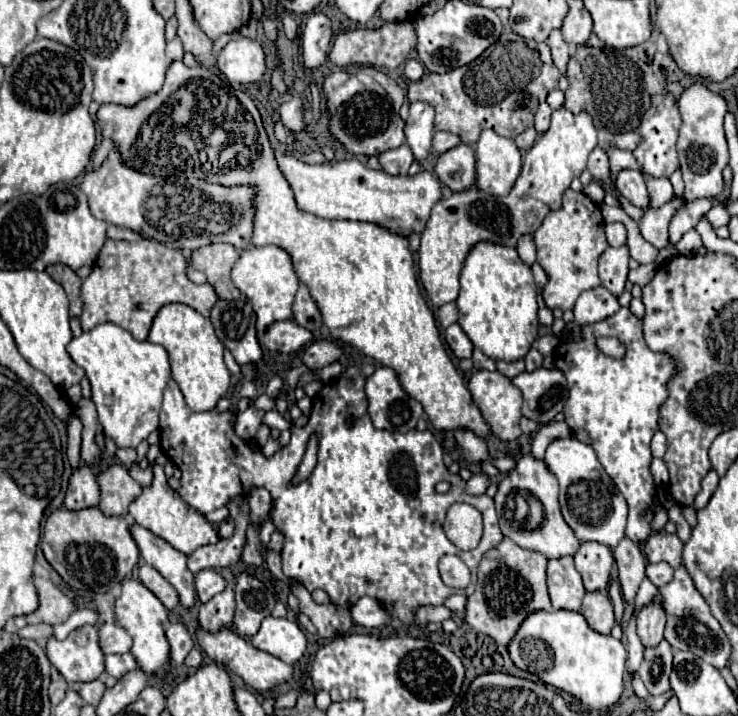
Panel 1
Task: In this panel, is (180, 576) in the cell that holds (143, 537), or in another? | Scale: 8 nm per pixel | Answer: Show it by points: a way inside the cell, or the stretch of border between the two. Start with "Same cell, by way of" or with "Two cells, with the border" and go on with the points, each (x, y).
Same cell, by way of (161, 560)

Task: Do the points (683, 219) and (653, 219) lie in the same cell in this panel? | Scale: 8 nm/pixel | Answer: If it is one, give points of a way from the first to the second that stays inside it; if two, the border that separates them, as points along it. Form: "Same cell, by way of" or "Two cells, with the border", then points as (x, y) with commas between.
Two cells, with the border (671, 244), (669, 237), (669, 225), (672, 221), (672, 218), (674, 217), (674, 214), (676, 214), (678, 210), (681, 210), (685, 206), (685, 201)

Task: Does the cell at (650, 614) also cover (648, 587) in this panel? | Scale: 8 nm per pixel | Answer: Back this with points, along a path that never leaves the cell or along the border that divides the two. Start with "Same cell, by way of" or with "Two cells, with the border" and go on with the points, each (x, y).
Two cells, with the border (636, 619), (638, 612), (646, 604), (648, 604), (648, 602), (651, 601), (651, 599), (654, 598)

